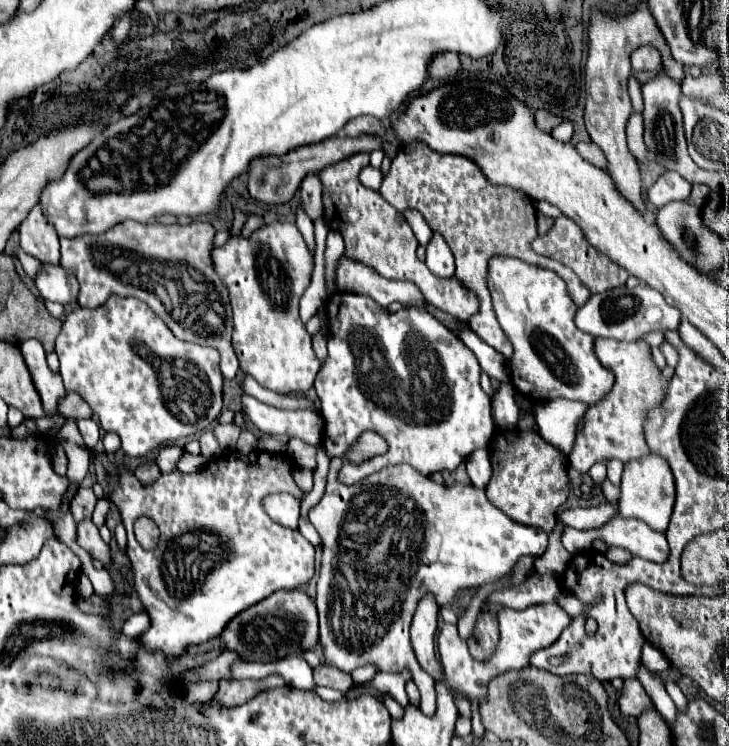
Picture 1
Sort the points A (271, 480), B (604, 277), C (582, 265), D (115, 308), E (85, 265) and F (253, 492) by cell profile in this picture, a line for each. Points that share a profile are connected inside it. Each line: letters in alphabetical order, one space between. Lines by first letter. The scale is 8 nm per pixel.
A F
B C
D
E

